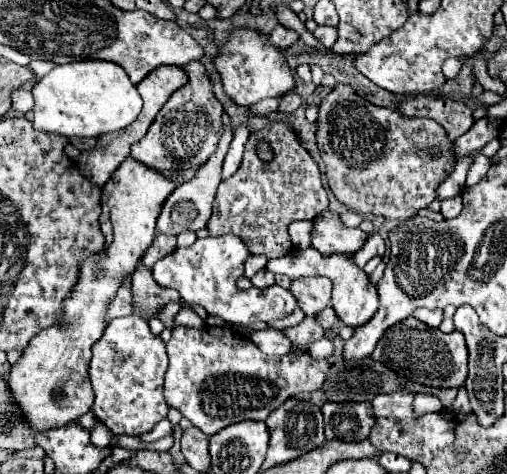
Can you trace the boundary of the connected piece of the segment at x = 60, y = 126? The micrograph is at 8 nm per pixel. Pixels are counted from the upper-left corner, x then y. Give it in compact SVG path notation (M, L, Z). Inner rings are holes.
M80 61L56 65L46 77L36 81L34 89L34 127L48 129L64 137L98 137L110 131L122 131L136 121L142 101L136 85L110 61Z

